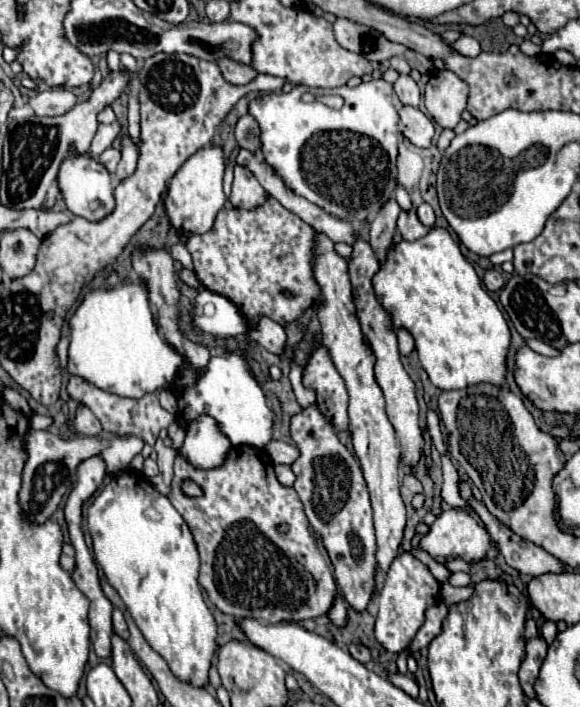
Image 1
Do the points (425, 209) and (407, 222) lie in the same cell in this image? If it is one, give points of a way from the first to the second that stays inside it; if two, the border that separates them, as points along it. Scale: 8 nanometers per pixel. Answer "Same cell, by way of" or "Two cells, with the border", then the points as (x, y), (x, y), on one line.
Two cells, with the border (415, 209), (418, 219), (426, 227), (430, 228)

